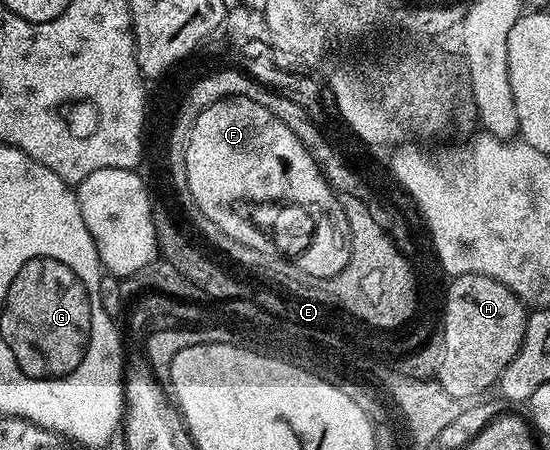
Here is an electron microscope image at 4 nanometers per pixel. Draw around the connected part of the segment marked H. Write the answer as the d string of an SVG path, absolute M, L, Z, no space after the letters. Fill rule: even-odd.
M463 278L453 286L449 294L448 334L446 334L446 358L441 370L442 382L452 391L455 399L473 400L484 395L489 385L500 379L503 368L511 364L511 360L519 352L521 341L525 335L525 319L527 307L497 278Z

